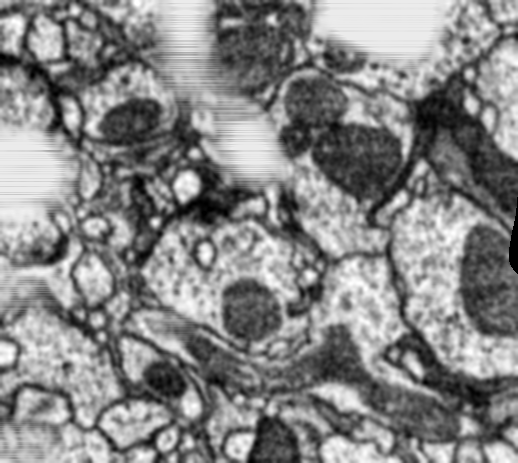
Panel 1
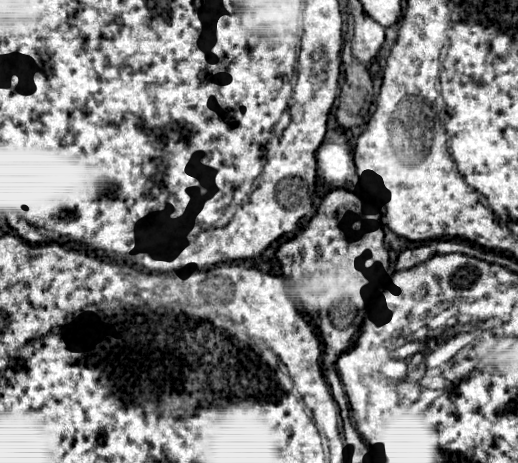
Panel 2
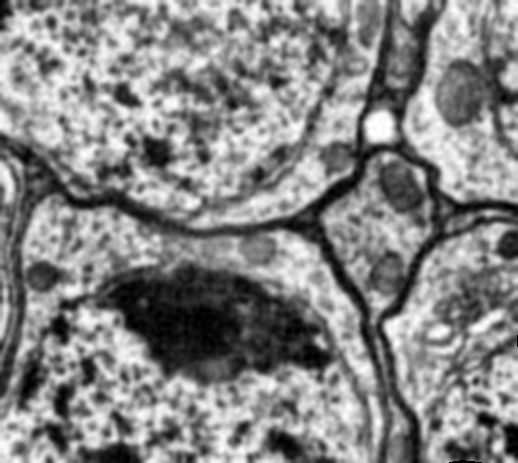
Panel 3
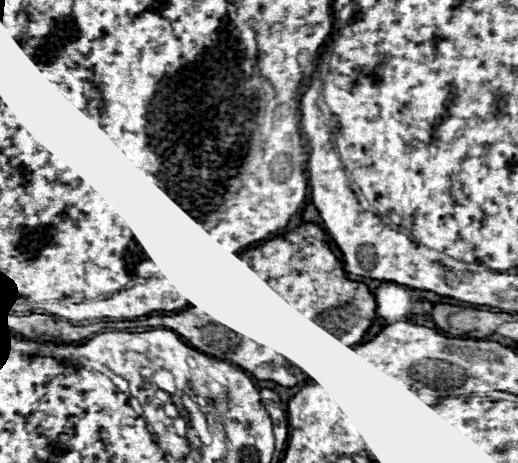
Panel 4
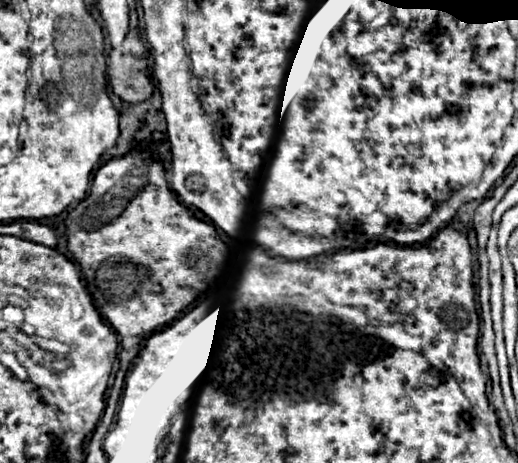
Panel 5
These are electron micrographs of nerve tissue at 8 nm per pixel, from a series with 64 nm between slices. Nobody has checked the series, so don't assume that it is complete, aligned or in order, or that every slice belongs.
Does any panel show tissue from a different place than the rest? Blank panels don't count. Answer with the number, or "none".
1

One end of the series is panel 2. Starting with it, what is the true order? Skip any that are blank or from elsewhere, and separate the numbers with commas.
2, 3, 4, 5

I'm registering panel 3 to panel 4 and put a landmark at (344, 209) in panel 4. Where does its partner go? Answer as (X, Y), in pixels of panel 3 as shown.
(292, 183)

